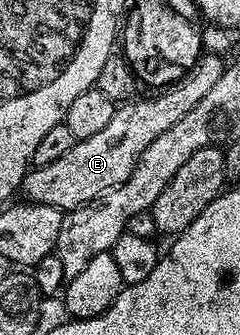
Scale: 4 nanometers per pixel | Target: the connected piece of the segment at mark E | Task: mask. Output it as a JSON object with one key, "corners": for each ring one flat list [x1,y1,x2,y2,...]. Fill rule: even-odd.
{"corners":[[202,55,175,84,163,88,157,94,159,97,146,97,143,101,131,99,119,104,108,127,103,127,89,139,75,141,72,151,60,155,60,159,31,168,27,172,20,186,21,192,26,192,25,200,69,211,79,209,84,203,96,199,96,195,106,189,124,183,128,175,132,175,148,143,164,135,164,131,168,131,172,123,177,123,182,116,188,115,188,111,192,111,192,107,196,107,196,103,200,103,200,99,208,95,208,90,215,85,216,79,220,79,223,68,221,56]]}

